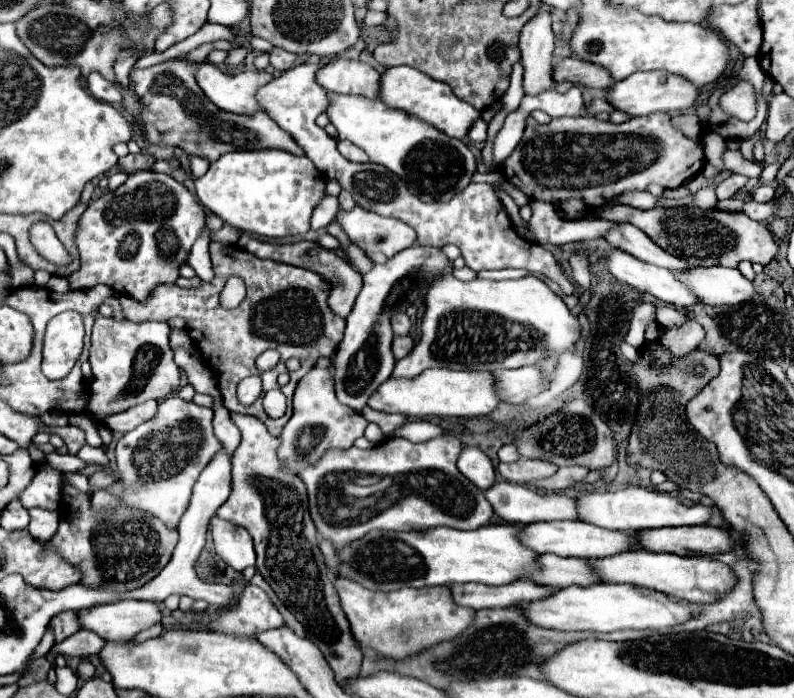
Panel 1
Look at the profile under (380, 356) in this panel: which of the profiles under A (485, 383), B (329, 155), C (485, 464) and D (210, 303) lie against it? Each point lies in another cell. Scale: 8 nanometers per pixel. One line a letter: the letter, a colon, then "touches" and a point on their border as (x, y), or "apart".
A: touches (375, 388)
B: touches (428, 246)
C: apart
D: touches (342, 338)

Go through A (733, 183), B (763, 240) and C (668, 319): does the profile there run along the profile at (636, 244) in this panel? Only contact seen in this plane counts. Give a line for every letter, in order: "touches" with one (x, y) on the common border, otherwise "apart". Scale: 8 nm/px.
A: apart
B: touches (653, 241)
C: apart

